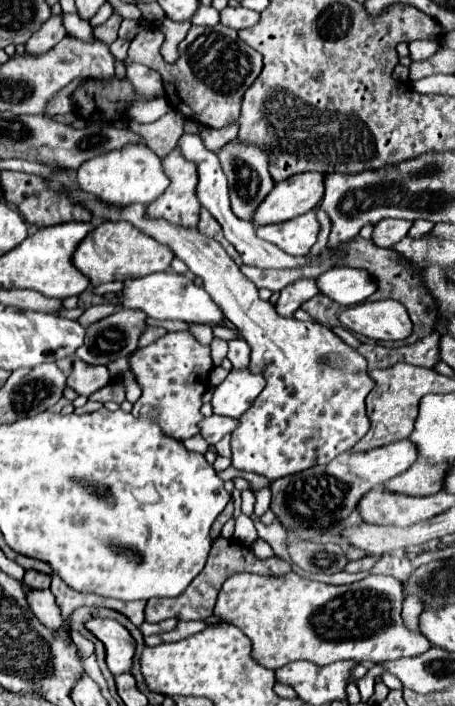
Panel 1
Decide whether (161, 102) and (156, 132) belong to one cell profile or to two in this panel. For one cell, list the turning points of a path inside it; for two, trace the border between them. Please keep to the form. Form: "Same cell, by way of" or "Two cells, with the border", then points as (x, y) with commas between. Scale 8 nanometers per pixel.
Two cells, with the border (129, 119), (135, 120), (140, 124), (151, 124), (172, 110)

